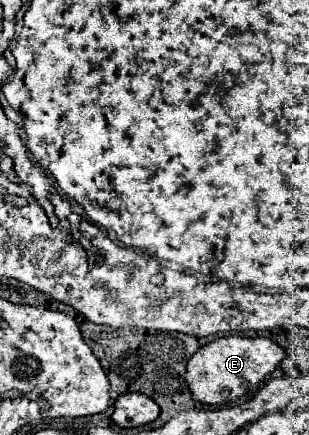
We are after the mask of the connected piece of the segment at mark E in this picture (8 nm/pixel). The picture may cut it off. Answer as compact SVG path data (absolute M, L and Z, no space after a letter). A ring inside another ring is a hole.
M227 336L217 338L187 362L187 384L197 402L203 404L227 404L237 398L249 394L249 390L257 388L275 368L279 368L285 360L287 352L269 338L243 338L243 336Z

